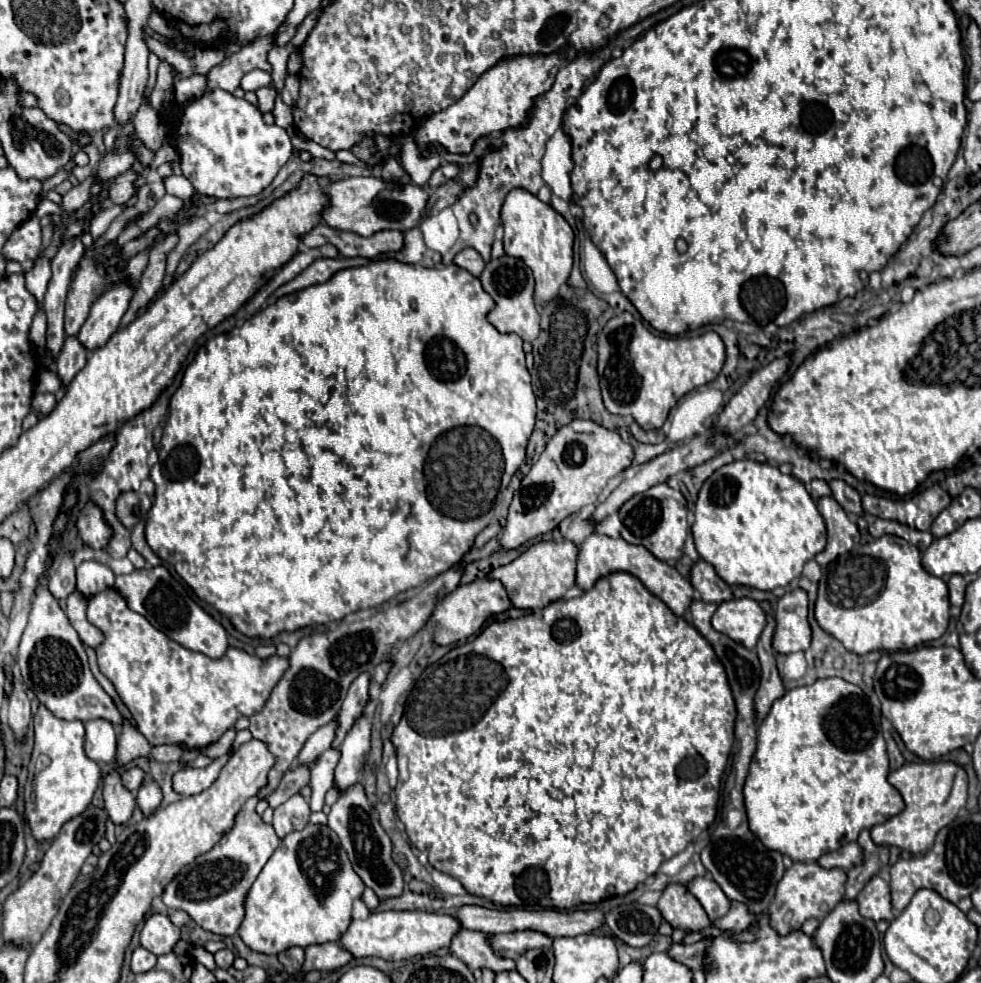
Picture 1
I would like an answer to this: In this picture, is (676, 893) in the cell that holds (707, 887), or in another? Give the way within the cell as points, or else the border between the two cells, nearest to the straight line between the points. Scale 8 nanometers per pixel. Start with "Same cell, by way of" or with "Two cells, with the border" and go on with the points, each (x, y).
Two cells, with the border (686, 885), (687, 890), (699, 900), (712, 921)

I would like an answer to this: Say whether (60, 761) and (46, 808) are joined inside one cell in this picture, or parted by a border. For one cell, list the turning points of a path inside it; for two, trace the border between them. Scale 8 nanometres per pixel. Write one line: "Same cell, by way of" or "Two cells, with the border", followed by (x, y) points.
Same cell, by way of (58, 799)

